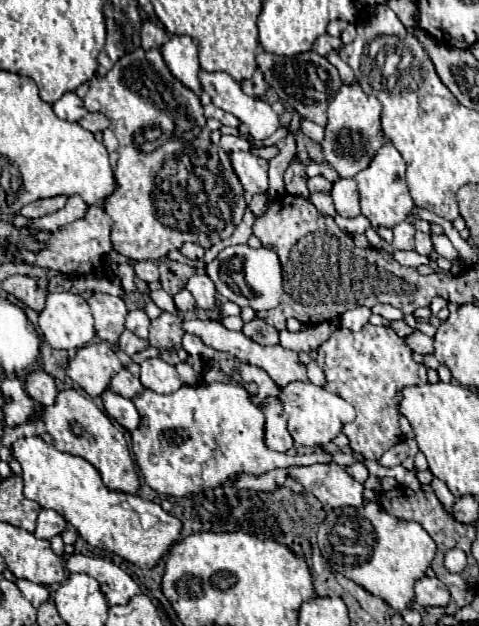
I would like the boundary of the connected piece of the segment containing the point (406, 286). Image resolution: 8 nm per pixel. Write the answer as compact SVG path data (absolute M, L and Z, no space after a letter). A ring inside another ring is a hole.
M294 195L278 197L284 201L272 201L266 215L254 223L254 235L266 249L274 249L282 263L284 273L284 295L274 311L264 313L264 319L276 329L286 327L288 317L296 317L304 325L322 323L340 317L344 311L358 305L374 307L376 303L388 303L412 315L418 307L428 307L434 295L448 299L444 279L440 283L440 273L428 277L420 275L414 267L402 267L390 253L380 253L368 249L368 259L354 259L354 241L344 233L332 217L322 217L316 207ZM300 241L300 245L296 245Z

